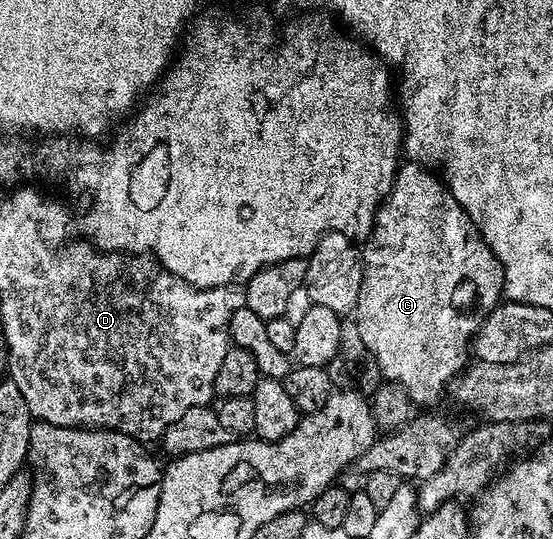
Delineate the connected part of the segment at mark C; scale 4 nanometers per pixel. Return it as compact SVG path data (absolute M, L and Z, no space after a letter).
M416 162L402 163L397 169L397 176L393 179L393 188L385 197L381 207L377 209L373 230L363 244L361 289L359 290L359 302L355 313L359 338L363 338L363 346L367 346L367 350L371 350L382 377L390 384L401 385L401 389L417 406L433 404L444 392L446 395L447 389L470 363L473 335L477 333L479 326L487 318L487 314L491 314L491 310L497 307L502 299L504 286L501 263L495 258L495 254L489 249L487 242L483 242L483 238L477 227L471 222L471 218L467 218L463 206L459 206L459 202L455 202L455 198L445 187L444 179L436 171Z

